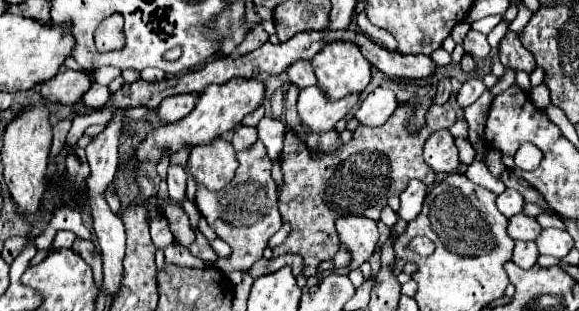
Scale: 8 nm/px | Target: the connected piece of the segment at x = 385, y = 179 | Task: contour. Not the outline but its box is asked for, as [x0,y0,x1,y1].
[272,98,456,276]

